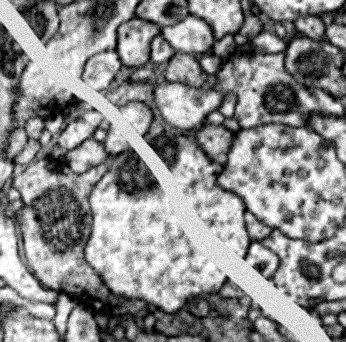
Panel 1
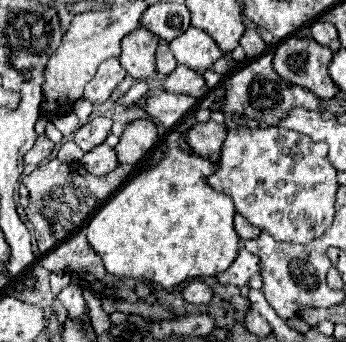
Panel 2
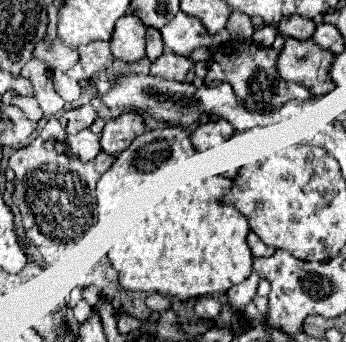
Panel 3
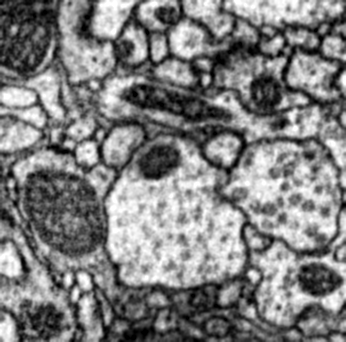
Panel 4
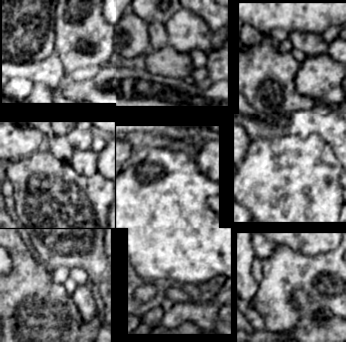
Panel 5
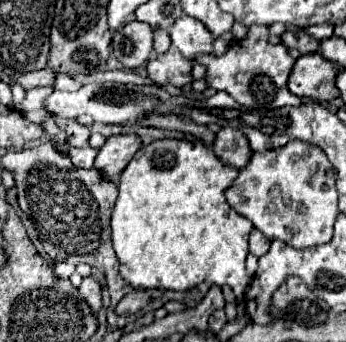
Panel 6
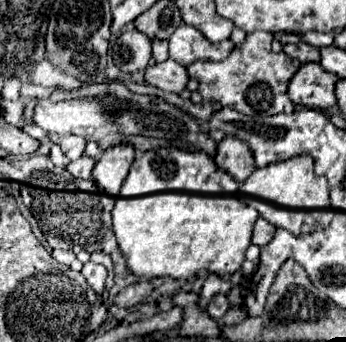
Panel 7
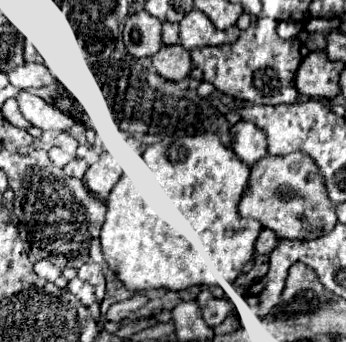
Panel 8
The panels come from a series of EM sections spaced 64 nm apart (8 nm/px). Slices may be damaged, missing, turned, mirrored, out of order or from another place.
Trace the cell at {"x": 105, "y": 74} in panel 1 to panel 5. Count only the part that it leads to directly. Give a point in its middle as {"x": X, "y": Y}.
{"x": 82, "y": 38}

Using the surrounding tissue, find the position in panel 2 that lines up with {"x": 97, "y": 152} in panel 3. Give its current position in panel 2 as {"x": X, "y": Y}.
{"x": 112, "y": 169}

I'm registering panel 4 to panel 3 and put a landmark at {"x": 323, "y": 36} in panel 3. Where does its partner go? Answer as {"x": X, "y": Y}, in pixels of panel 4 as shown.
{"x": 329, "y": 45}

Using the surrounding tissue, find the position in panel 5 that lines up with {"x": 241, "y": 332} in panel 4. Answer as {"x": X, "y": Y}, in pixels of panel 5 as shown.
{"x": 247, "y": 337}

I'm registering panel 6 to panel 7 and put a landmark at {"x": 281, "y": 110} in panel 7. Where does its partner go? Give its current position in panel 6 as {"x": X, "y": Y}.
{"x": 282, "y": 102}

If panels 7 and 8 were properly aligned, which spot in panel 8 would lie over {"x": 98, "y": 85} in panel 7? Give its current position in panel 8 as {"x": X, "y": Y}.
{"x": 109, "y": 71}

